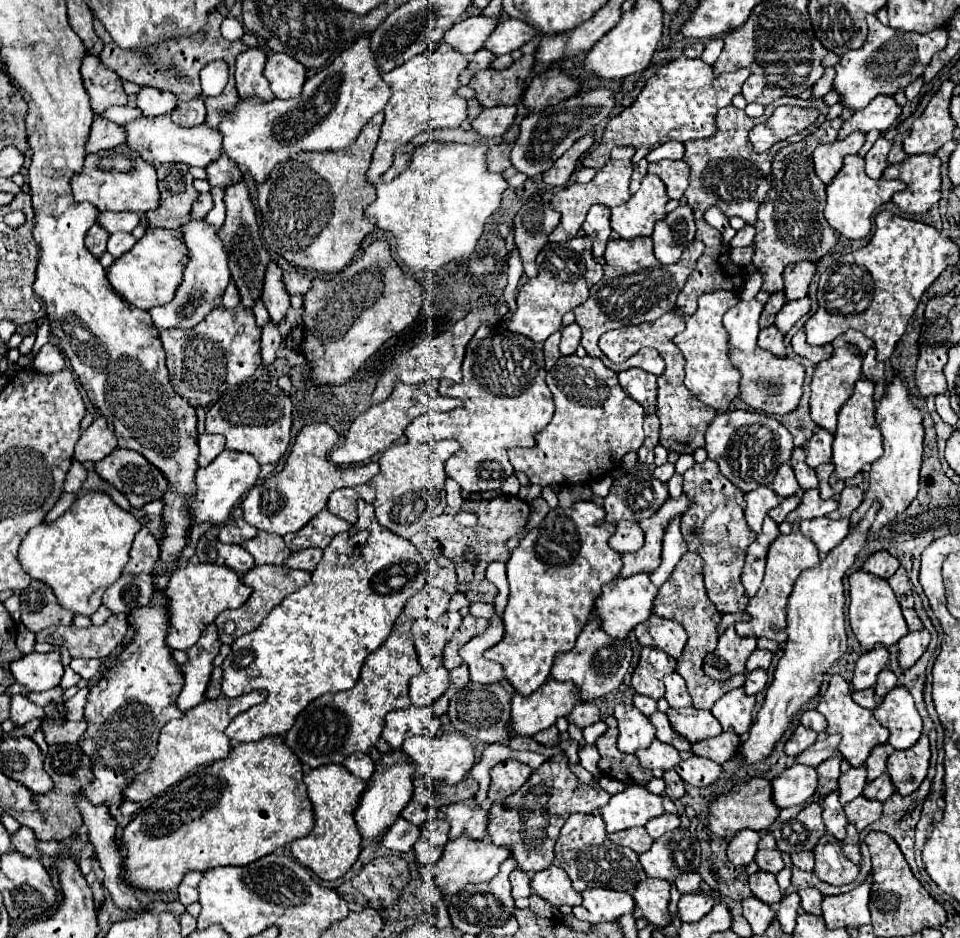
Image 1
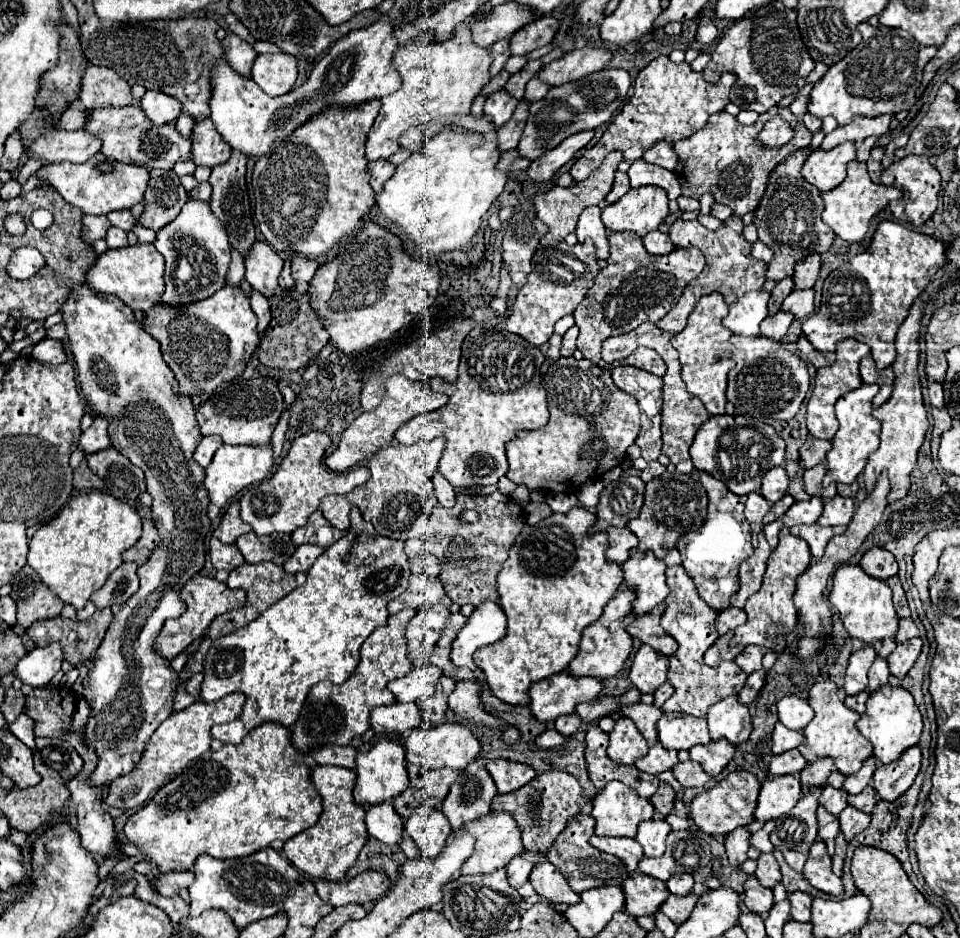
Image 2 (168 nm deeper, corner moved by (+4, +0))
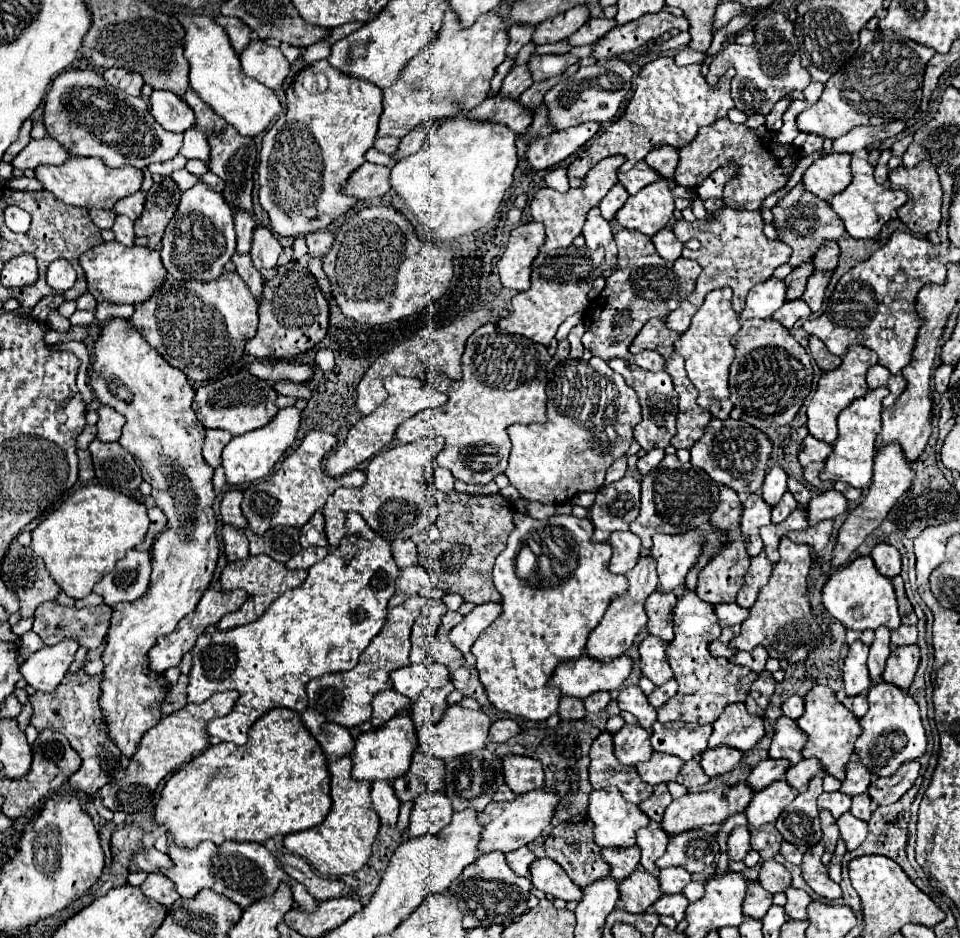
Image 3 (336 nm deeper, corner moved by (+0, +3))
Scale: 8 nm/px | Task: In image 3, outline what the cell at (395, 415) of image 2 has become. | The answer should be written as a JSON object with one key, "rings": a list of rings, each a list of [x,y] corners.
{"rings":[[[388,376],[384,378],[384,386],[388,390],[388,398],[368,416],[360,418],[348,432],[346,440],[342,446],[336,448],[336,452],[328,458],[326,462],[326,472],[330,476],[342,476],[342,474],[348,474],[352,470],[356,470],[362,462],[374,458],[376,454],[380,454],[382,450],[386,450],[392,440],[394,440],[394,434],[396,434],[396,428],[412,418],[414,414],[418,414],[420,410],[428,410],[428,408],[438,408],[442,404],[446,404],[448,396],[434,390],[430,384],[422,382],[420,378],[402,378],[402,376]]]}

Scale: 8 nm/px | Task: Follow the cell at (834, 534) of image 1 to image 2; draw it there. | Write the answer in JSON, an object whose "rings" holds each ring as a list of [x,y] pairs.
{"rings":[[[814,523],[814,525],[794,525],[794,527],[790,529],[790,533],[792,533],[794,537],[800,537],[800,539],[804,539],[804,541],[810,545],[810,551],[812,551],[812,555],[814,555],[816,559],[820,559],[820,557],[824,555],[826,543],[828,543],[834,535],[840,535],[840,533],[844,533],[844,531],[846,531],[844,525],[822,527],[822,525],[818,525],[818,523]]]}

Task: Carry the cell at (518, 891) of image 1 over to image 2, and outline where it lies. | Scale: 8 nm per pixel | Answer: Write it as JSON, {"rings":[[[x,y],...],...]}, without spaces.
{"rings":[[[516,855],[516,857],[508,863],[508,867],[506,867],[506,869],[508,869],[508,881],[510,881],[510,885],[512,885],[512,887],[518,887],[518,885],[526,883],[532,867],[534,867],[534,865],[532,865],[530,861],[526,861],[522,855]]]}

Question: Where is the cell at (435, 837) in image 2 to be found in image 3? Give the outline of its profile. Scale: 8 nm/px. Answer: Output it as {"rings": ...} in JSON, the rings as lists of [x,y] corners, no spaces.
{"rings":[[[426,792],[422,794],[410,814],[410,836],[426,836],[426,834],[438,834],[442,828],[446,828],[452,820],[452,804],[450,798],[442,792]]]}

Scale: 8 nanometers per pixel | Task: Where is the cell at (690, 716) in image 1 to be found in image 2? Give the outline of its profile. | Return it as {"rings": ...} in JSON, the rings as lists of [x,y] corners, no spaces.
{"rings":[[[668,713],[662,715],[658,721],[658,741],[666,749],[692,749],[694,745],[710,743],[706,719],[682,715],[682,713]]]}

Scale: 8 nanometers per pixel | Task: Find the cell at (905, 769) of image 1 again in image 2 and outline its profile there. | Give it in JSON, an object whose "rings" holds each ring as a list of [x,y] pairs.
{"rings":[[[916,745],[904,751],[898,761],[890,765],[880,765],[872,777],[872,787],[878,793],[878,797],[884,801],[898,799],[914,783],[914,777],[920,771],[920,759],[922,753],[920,747]]]}

